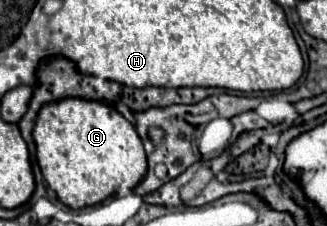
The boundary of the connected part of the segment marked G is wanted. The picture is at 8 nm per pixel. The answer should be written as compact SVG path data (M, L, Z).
M77 98L43 104L35 118L33 138L45 182L73 210L99 204L117 188L135 188L147 172L147 156L135 126L109 104Z

